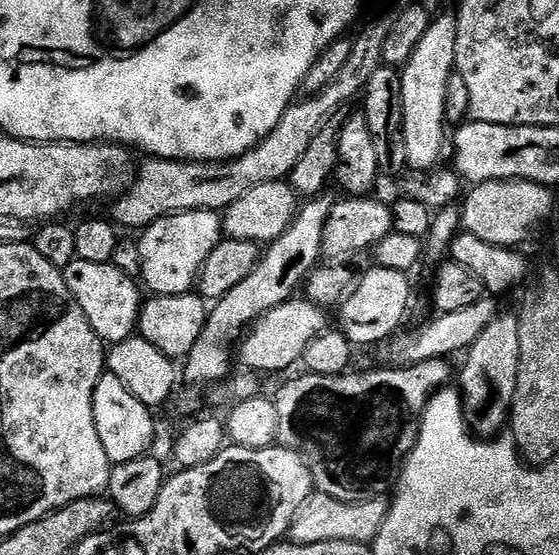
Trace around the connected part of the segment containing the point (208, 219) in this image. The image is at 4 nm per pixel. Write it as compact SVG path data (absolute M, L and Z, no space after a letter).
M179 212L175 216L166 216L161 218L157 222L153 222L145 229L142 229L141 235L143 236L139 240L139 268L143 271L142 283L145 285L147 283L148 293L154 294L156 296L180 296L186 292L191 292L192 289L196 287L199 271L203 269L205 264L205 258L209 258L209 254L213 254L213 250L219 245L221 239L221 233L223 232L223 222L218 212Z

